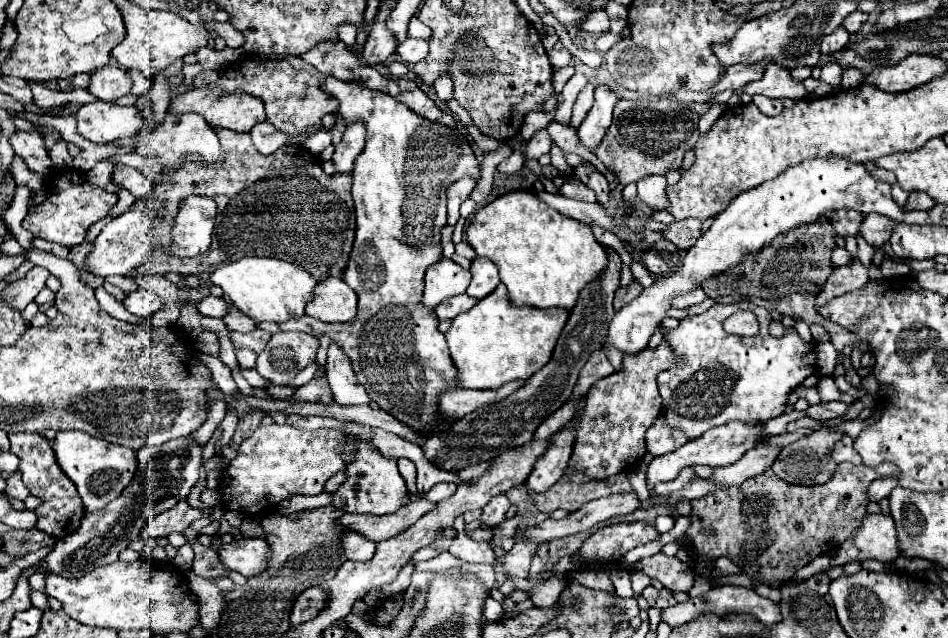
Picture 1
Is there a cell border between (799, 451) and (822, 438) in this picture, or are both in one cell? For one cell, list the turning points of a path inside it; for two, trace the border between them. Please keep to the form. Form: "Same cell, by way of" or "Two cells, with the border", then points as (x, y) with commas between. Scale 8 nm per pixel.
Same cell, by way of (810, 443)

